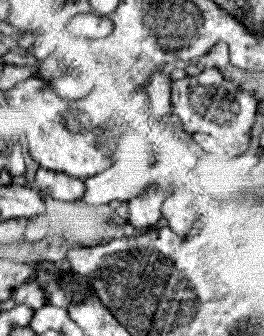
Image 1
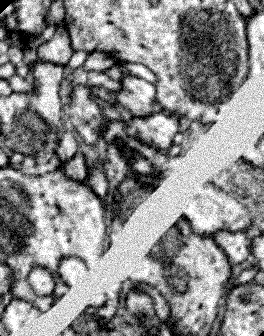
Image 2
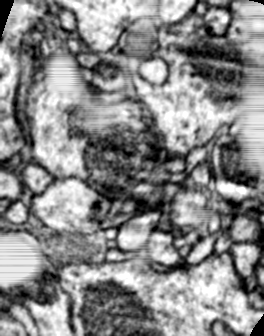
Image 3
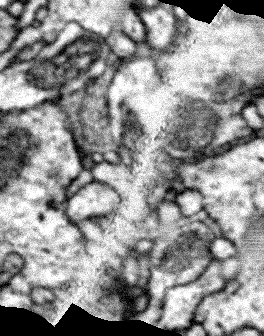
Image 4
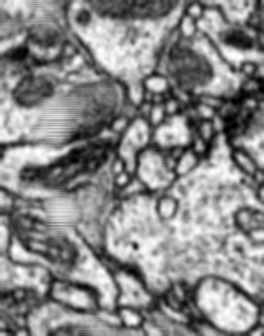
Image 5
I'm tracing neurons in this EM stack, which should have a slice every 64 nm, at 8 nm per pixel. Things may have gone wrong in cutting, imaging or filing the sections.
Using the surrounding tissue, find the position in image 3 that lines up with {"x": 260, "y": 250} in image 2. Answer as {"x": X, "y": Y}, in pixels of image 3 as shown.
{"x": 18, "y": 188}

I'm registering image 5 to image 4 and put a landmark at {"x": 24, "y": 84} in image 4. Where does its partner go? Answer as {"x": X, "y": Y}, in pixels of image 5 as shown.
{"x": 89, "y": 276}

